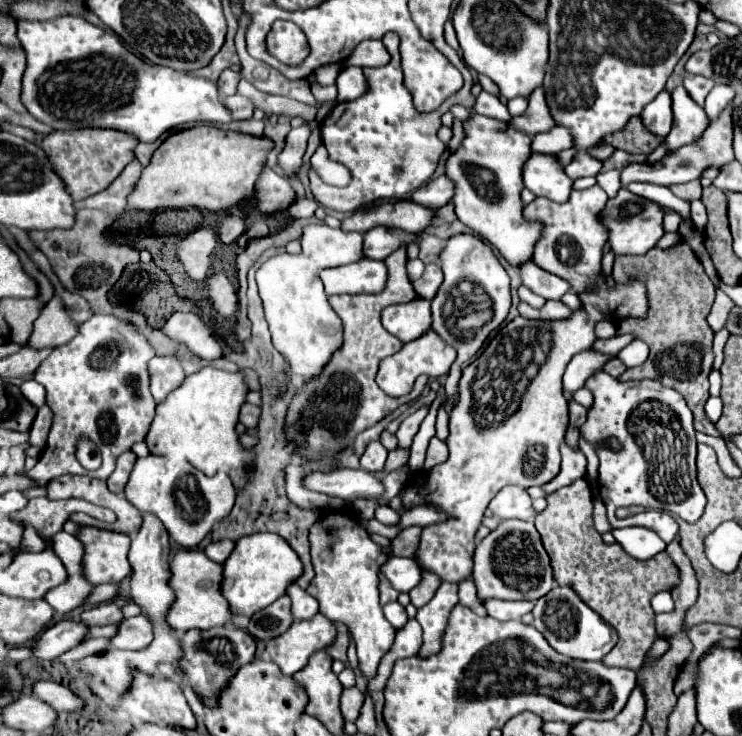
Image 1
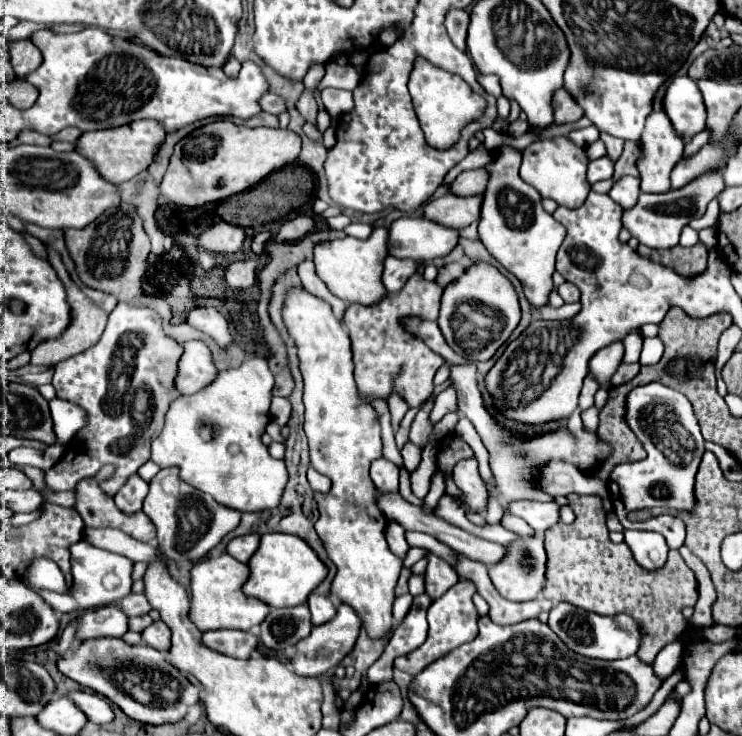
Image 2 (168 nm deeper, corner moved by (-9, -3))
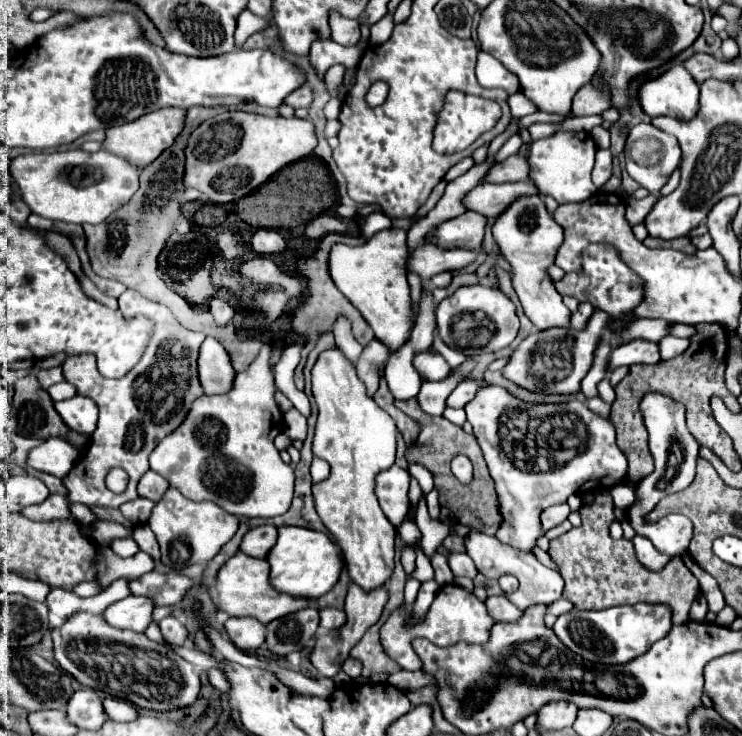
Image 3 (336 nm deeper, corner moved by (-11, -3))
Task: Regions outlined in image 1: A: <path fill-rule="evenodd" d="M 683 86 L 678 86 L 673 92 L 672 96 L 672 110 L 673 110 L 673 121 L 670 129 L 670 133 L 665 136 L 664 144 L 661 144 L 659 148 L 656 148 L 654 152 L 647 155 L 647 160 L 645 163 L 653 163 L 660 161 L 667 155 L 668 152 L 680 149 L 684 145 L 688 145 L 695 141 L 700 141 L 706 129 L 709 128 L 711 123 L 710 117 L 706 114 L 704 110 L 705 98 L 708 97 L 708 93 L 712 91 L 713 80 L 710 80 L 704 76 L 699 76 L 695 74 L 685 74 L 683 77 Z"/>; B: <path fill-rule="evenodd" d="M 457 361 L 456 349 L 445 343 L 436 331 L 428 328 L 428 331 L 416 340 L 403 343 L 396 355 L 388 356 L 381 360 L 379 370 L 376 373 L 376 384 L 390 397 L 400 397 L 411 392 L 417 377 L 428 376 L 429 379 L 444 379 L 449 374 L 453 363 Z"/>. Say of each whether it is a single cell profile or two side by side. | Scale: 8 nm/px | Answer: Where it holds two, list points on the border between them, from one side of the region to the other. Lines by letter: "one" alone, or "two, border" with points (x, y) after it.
A: two, border (683, 86), (685, 91), (703, 107)
B: one

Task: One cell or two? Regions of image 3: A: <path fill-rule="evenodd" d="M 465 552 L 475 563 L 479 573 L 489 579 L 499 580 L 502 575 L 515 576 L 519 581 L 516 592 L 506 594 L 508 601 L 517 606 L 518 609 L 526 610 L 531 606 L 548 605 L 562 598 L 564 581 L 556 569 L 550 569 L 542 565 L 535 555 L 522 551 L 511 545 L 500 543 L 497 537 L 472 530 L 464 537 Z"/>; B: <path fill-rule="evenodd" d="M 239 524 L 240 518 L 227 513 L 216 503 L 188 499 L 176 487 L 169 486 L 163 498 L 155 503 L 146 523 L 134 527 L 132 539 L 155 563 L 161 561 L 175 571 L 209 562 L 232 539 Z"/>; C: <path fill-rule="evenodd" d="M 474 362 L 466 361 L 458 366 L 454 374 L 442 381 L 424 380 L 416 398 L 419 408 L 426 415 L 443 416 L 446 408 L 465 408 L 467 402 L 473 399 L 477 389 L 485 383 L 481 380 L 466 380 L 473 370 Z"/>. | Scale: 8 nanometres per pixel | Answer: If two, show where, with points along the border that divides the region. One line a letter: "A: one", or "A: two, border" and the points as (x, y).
A: one
B: two, border (146, 523), (160, 547), (160, 560)
C: two, border (464, 380), (447, 395), (445, 400), (446, 407)

